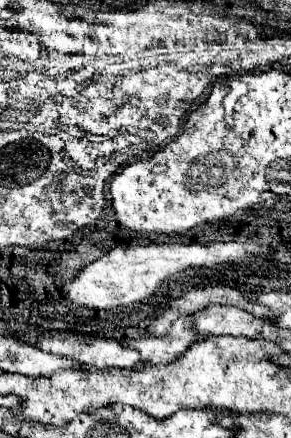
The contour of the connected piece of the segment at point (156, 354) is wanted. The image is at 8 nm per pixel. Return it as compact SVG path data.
M189 315L179 317L165 335L143 335L139 339L125 339L123 343L131 349L135 347L143 363L151 363L151 365L169 363L171 359L177 359L195 339L199 339L199 335L191 331L189 319L191 319Z

